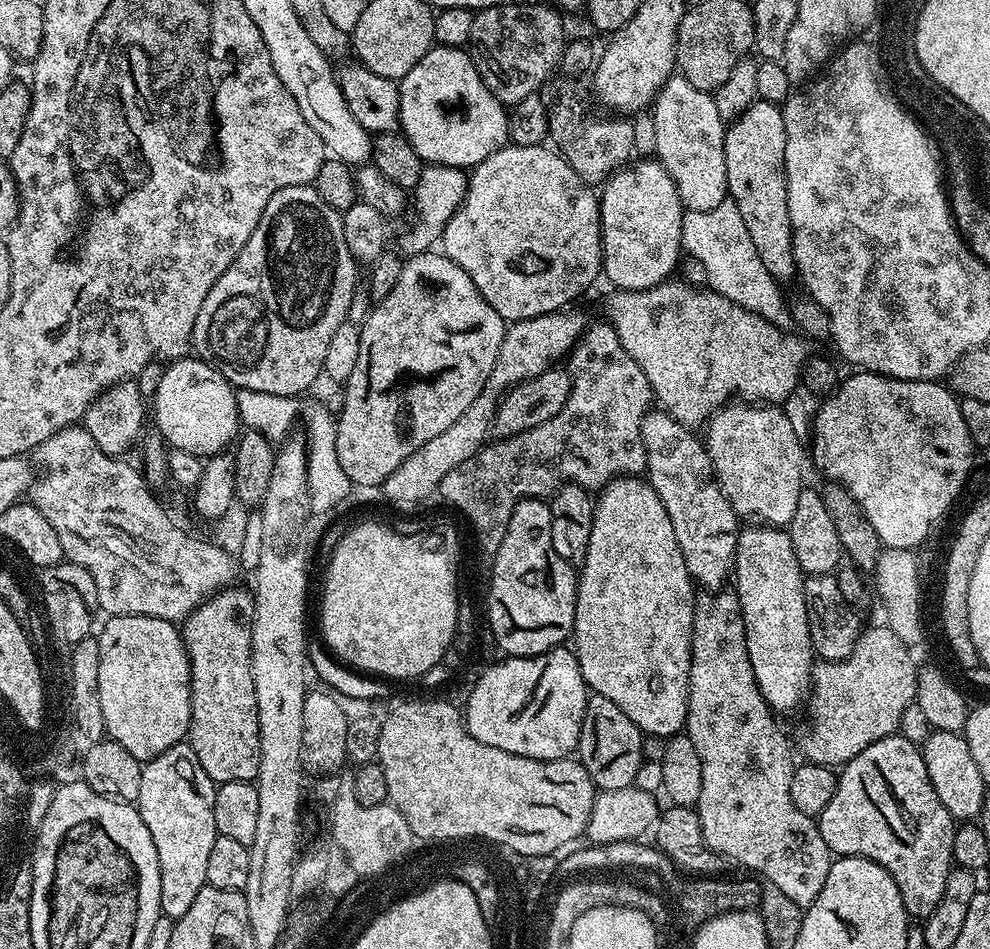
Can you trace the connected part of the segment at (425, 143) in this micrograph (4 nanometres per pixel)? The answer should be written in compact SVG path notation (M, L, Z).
M433 46L423 58L399 81L400 86L400 126L405 140L414 146L424 164L441 164L471 170L482 163L490 154L509 143L509 113L494 94L482 82L472 57L464 48Z

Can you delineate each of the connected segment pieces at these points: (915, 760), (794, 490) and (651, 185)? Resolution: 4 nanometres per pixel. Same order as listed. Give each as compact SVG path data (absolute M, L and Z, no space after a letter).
M893 734L882 738L843 765L838 772L834 798L826 802L818 823L826 846L837 857L865 856L886 869L902 894L909 917L926 918L936 909L942 890L946 890L946 878L954 867L952 851L958 824L950 810L942 806L942 798L938 798L934 790L930 774L926 774L923 751L905 736Z
M729 402L707 421L707 428L706 447L712 460L714 479L719 484L722 494L726 494L737 517L749 516L747 519L752 522L787 526L794 518L798 494L806 484L804 480L806 448L805 445L804 448L800 445L803 444L802 438L794 434L794 429L782 408L769 406L764 402Z
M649 158L649 160L637 159L635 162L629 163L618 172L612 173L602 185L602 191L599 193L600 201L600 241L602 242L602 250L604 251L604 263L602 265L603 279L608 279L613 289L616 290L642 290L643 288L652 288L656 284L661 284L663 280L669 279L677 271L680 258L682 255L681 240L683 216L686 211L683 204L680 203L680 195L674 186L674 182L670 178L670 174L664 167L660 165L659 160Z

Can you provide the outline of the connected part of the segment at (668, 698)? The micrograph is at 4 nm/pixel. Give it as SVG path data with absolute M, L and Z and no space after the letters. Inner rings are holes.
M617 476L609 480L603 488L599 489L594 500L590 544L586 546L586 554L578 568L576 609L574 610L574 626L570 640L574 645L576 661L582 670L585 684L595 695L610 698L610 702L614 702L614 706L618 706L618 710L622 710L622 714L626 714L626 718L630 718L630 722L634 722L634 726L638 726L645 736L656 735L665 738L674 736L683 733L688 722L692 623L694 622L694 606L697 598L697 593L692 592L692 588L694 589L694 581L682 558L678 538L674 538L674 525L670 523L670 514L666 514L666 506L662 506L662 498L658 498L652 485L648 483L647 479L640 476Z

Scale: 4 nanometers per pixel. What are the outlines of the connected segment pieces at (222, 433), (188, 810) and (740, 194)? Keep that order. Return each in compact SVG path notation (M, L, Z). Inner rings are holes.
M199 358L174 360L165 368L155 381L156 393L150 396L150 412L156 415L155 431L163 436L165 445L201 458L225 451L242 428L236 392L228 379Z
M176 744L142 767L142 790L138 811L154 838L160 867L160 911L178 918L190 910L194 898L208 883L206 865L216 841L214 794L217 785L202 770L192 745Z
M757 99L724 133L728 196L746 224L758 256L777 282L797 275L792 253L792 227L788 205L788 175L784 173L786 126L777 105Z

